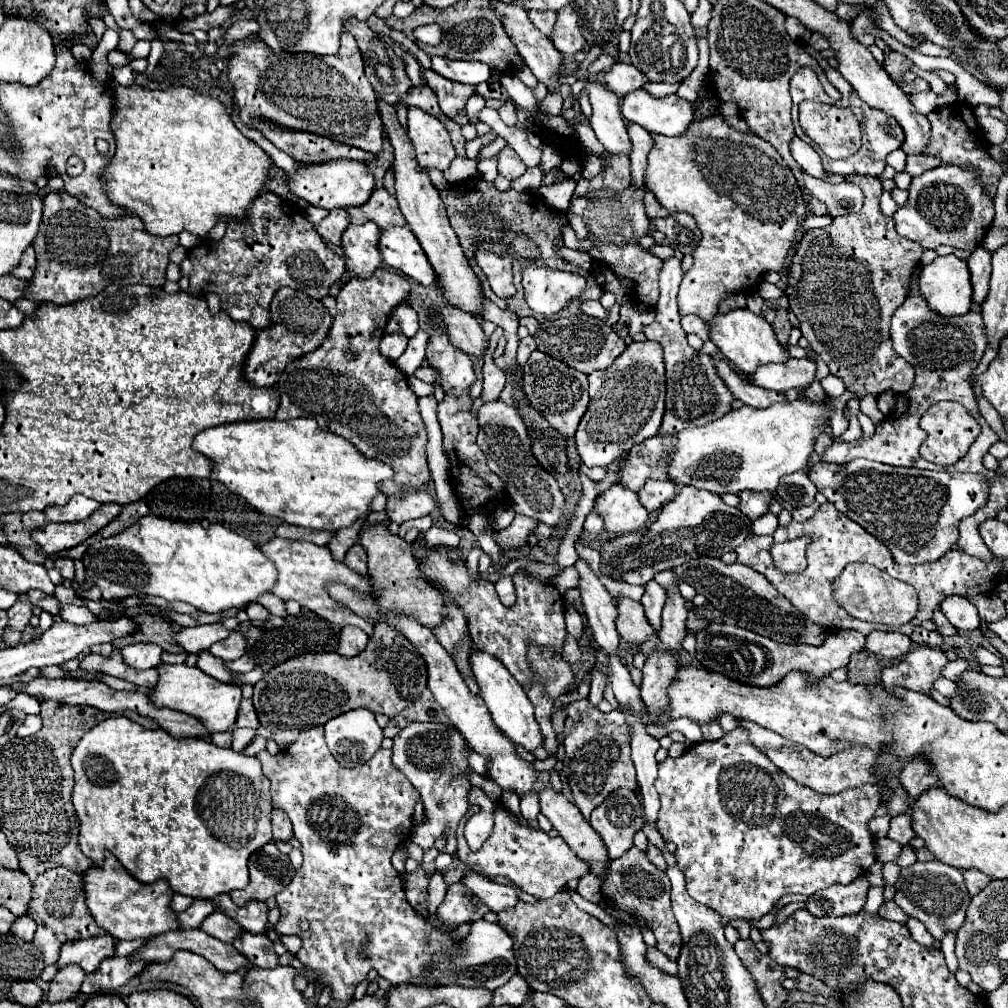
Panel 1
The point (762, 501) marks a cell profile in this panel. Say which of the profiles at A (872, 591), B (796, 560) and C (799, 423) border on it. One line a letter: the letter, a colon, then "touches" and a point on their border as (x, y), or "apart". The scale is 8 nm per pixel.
A: apart
B: apart
C: touches (755, 491)

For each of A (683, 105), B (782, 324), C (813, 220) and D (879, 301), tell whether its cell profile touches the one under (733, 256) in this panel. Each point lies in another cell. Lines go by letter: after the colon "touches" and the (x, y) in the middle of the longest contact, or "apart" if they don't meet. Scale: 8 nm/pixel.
A: touches (674, 135)
B: apart
C: touches (802, 221)
D: touches (795, 249)

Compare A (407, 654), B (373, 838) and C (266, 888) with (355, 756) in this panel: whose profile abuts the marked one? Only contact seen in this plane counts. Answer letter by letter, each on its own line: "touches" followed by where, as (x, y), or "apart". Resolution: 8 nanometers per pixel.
A: touches (349, 711)
B: touches (335, 758)
C: apart

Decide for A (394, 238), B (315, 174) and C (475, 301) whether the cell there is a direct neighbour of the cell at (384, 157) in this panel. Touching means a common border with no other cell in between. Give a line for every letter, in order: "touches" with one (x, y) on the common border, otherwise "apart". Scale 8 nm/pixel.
A: apart
B: touches (371, 174)
C: touches (392, 146)

